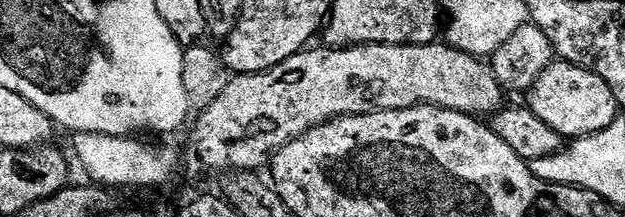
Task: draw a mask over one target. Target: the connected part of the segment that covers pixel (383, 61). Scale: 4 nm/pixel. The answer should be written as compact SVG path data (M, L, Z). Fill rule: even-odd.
M434 42L432 44L359 44L348 48L321 48L310 47L295 53L287 62L275 66L266 72L256 72L250 76L240 74L230 79L227 90L223 90L219 102L213 102L211 106L200 113L197 125L193 128L193 137L189 140L189 168L197 172L200 168L206 168L209 172L221 172L220 174L232 174L235 172L251 172L261 170L261 167L268 165L274 154L283 146L287 146L295 138L307 134L313 128L325 124L329 120L337 120L340 116L365 116L368 112L386 112L387 110L403 110L404 108L418 108L420 104L430 104L436 108L446 108L452 112L465 112L474 118L489 118L501 111L503 101L507 96L501 83L495 78L492 67L484 59L472 56L466 52L460 52L458 48L449 47L445 42Z

